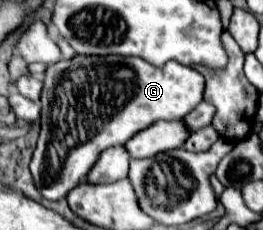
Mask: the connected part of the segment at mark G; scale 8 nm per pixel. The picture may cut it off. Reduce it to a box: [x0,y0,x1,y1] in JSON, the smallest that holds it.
[29,55,203,201]

